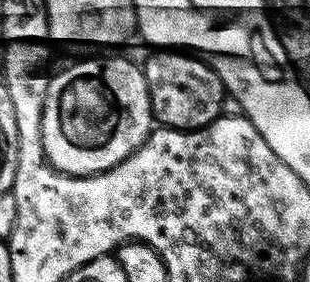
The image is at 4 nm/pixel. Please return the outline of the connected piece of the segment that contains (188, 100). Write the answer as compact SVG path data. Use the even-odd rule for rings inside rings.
M157 49L152 54L153 56L143 63L143 70L153 106L154 120L158 124L173 127L176 131L198 131L208 123L214 123L222 114L221 102L227 99L225 86L221 84L221 78L217 76L217 72L204 58L194 57L177 49Z

